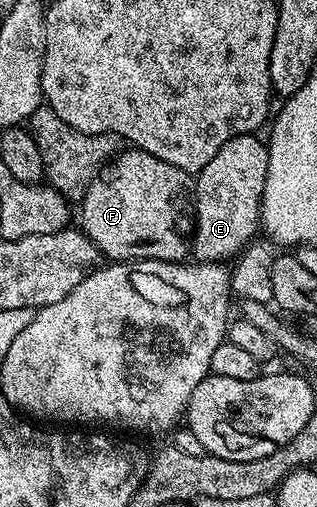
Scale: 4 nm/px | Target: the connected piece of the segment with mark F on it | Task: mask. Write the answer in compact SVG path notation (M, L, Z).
M123 149L98 172L98 176L88 185L86 196L80 200L81 230L85 231L99 252L110 261L163 259L176 263L185 260L188 247L187 244L186 247L182 244L182 235L178 232L178 203L185 201L189 191L191 194L191 172L176 165L168 165L168 161L160 161L160 157L152 157L152 153L147 151Z

